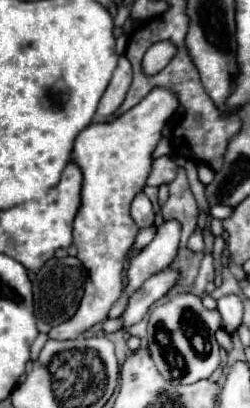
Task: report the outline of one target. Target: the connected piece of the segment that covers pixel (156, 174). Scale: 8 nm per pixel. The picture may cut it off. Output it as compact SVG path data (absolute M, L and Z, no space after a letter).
M160 156L154 160L152 164L152 172L146 180L148 186L162 186L162 184L170 184L176 178L178 166L170 156Z

